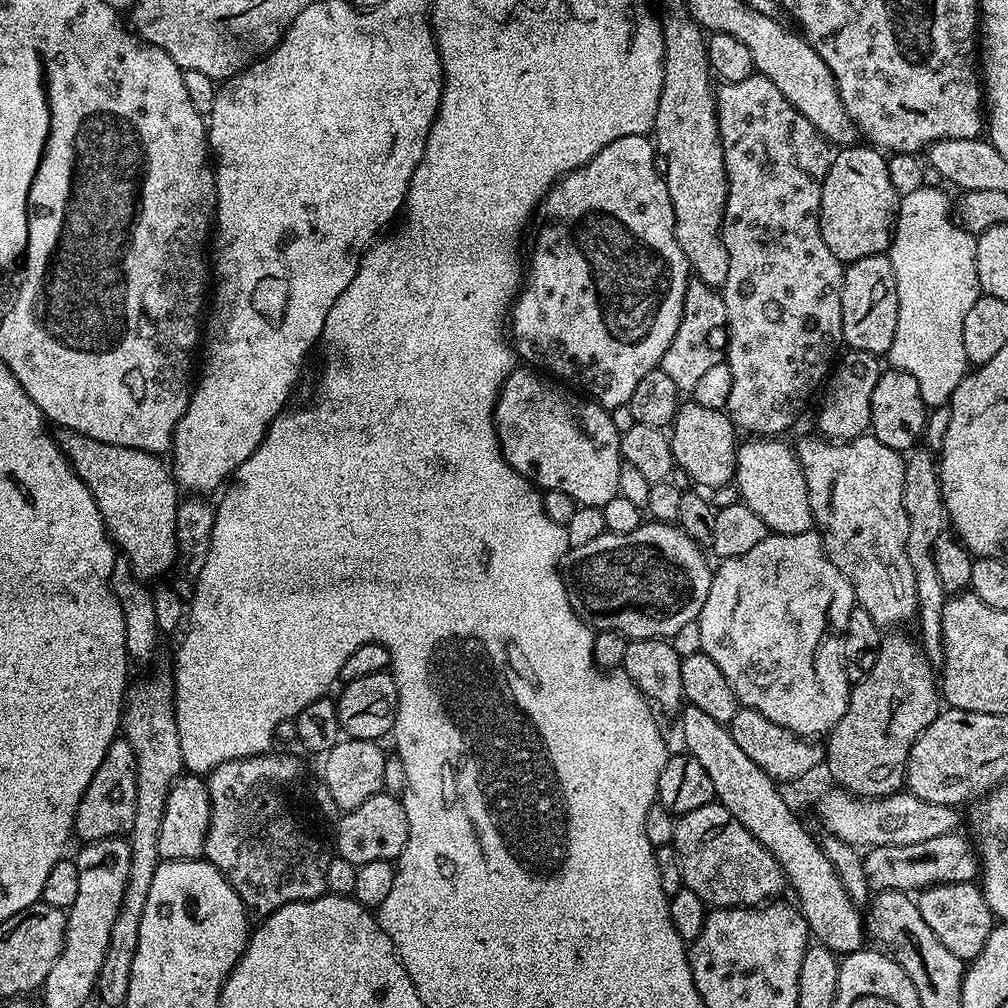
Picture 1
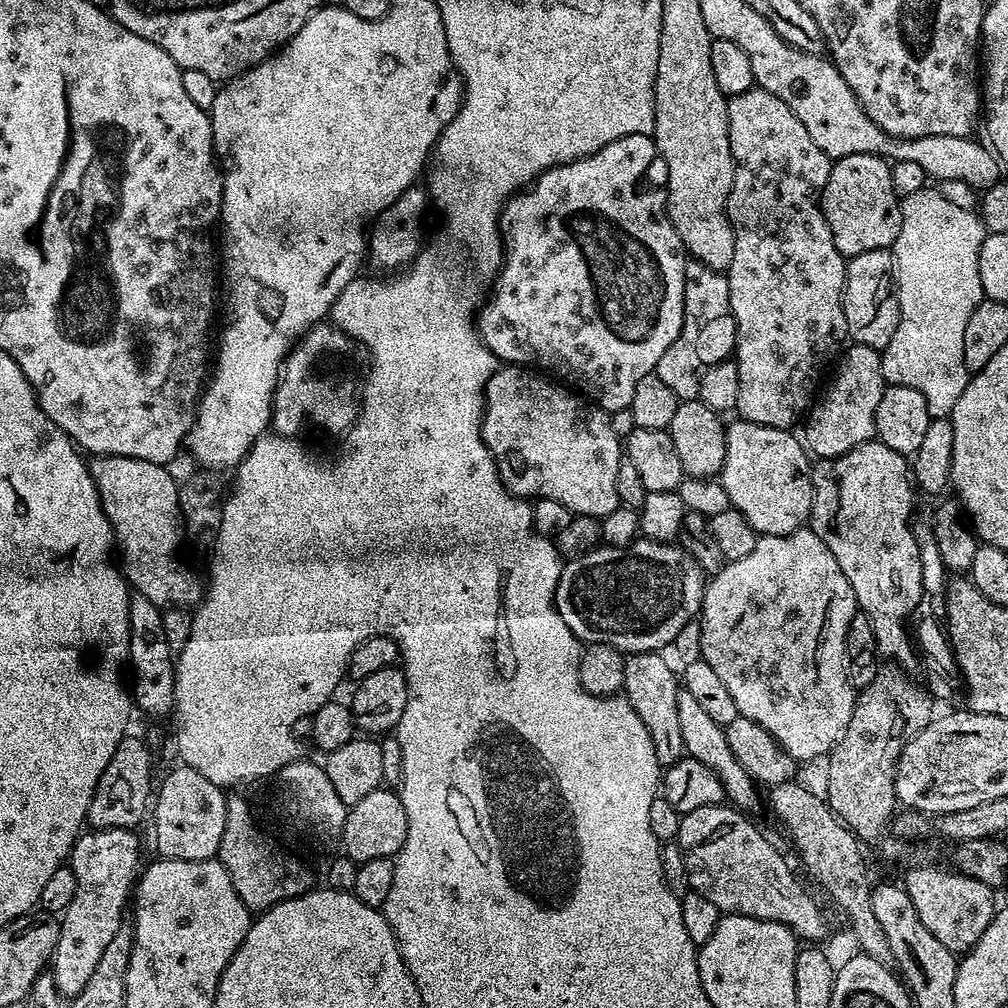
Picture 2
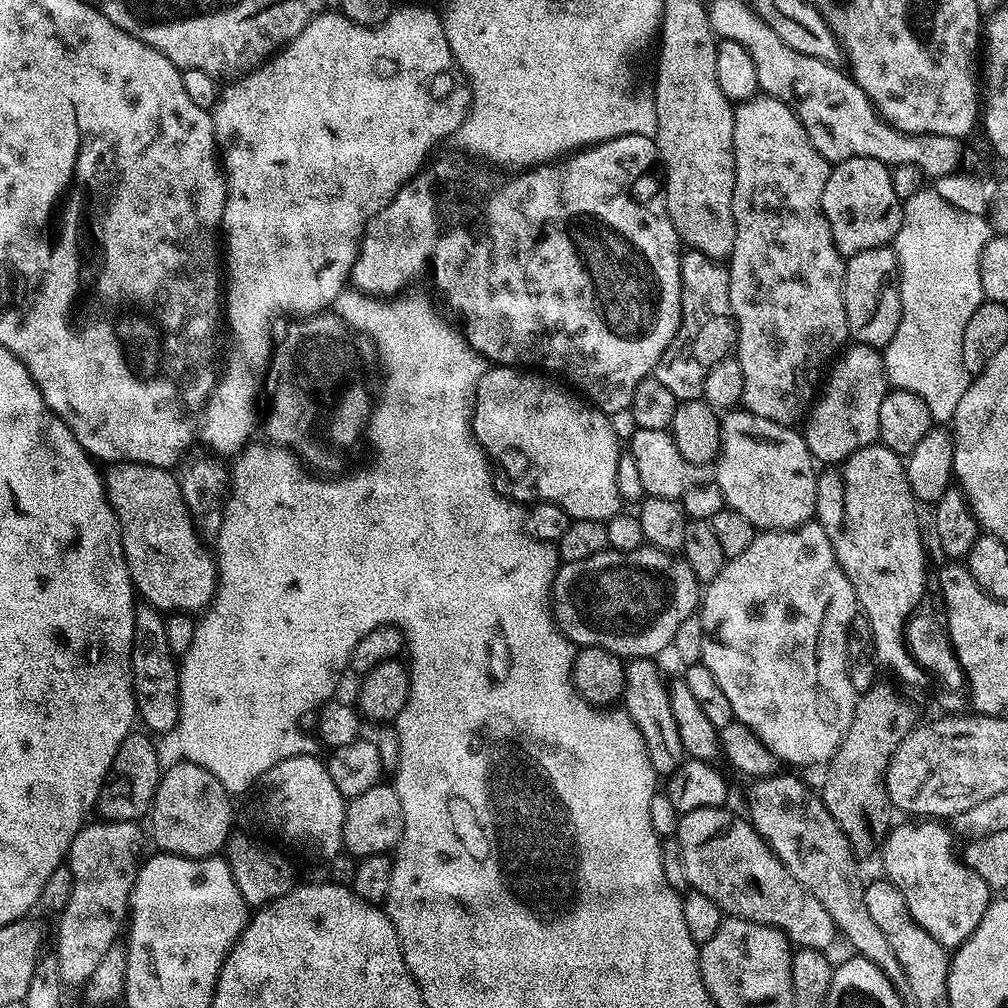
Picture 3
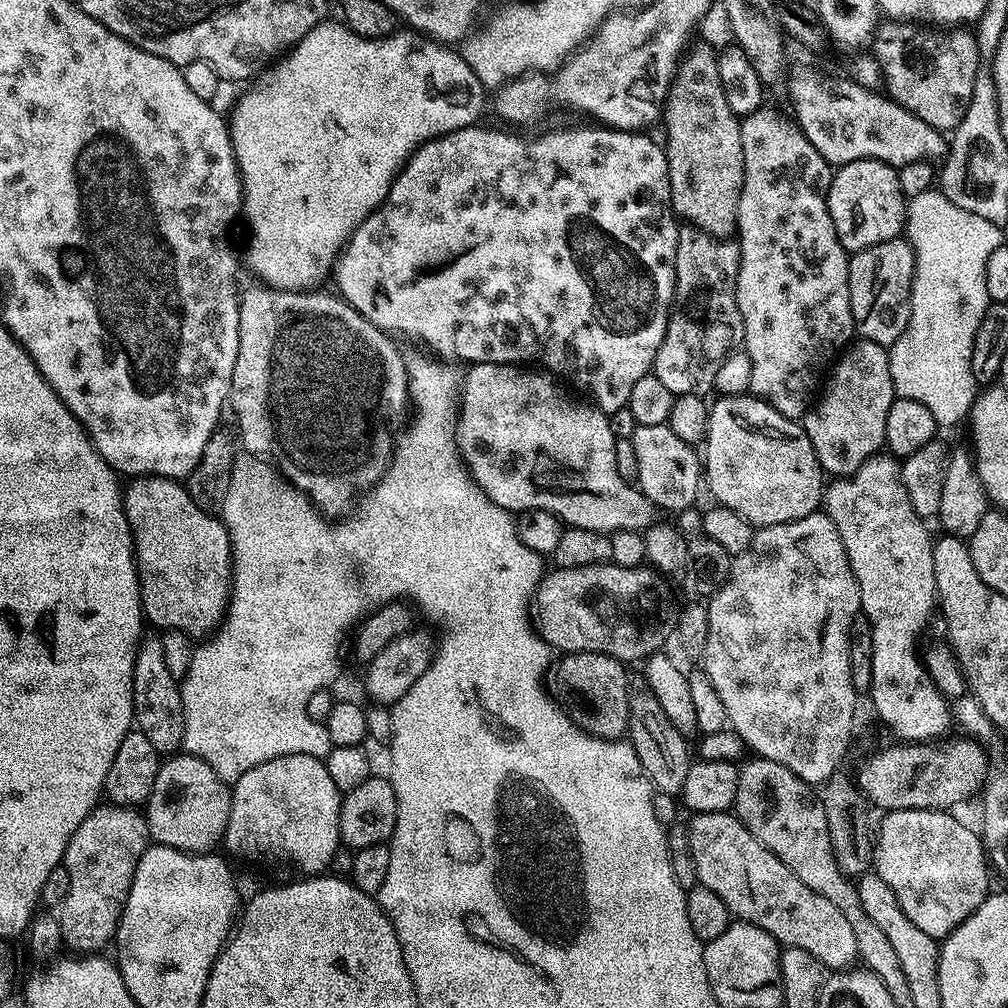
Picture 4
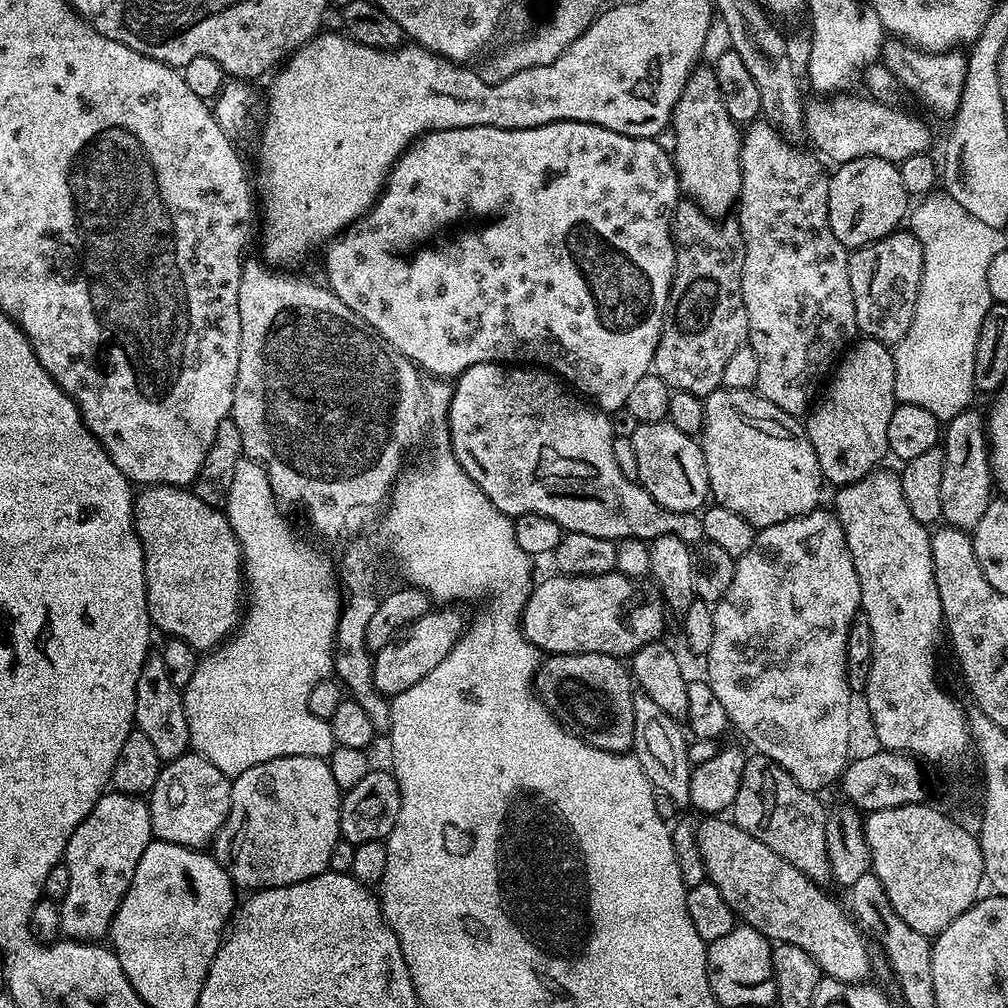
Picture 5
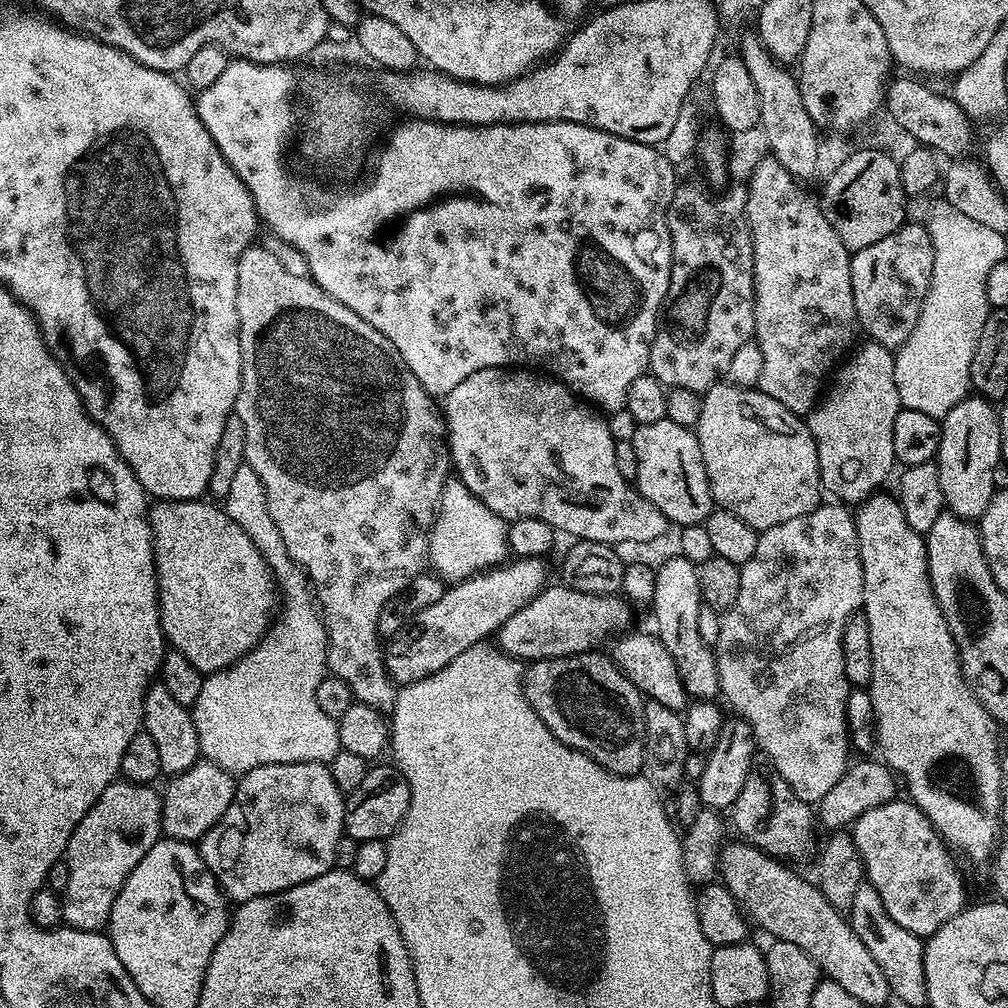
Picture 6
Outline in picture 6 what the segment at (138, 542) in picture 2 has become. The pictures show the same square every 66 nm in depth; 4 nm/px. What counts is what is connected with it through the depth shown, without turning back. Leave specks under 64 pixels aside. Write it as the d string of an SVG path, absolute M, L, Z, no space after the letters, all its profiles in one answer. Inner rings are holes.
M204 498L162 500L153 503L148 513L156 563L156 600L160 604L164 639L172 650L184 655L203 674L220 672L242 659L267 634L278 608L278 585L258 546L254 546L250 534L216 504L219 503Z

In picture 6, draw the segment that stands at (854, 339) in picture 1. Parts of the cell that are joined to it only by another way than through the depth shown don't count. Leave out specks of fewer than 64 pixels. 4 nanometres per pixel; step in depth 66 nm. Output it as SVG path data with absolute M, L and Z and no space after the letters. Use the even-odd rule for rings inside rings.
M905 222L874 246L851 253L852 289L856 319L869 341L890 349L901 348L910 338L928 293L934 270L934 246L923 223Z

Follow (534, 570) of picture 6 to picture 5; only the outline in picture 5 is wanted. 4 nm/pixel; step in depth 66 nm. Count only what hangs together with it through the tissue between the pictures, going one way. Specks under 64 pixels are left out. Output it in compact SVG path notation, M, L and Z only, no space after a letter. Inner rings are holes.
M448 606L439 610L427 612L422 618L418 618L413 624L404 629L402 635L391 640L386 646L382 646L380 652L375 653L372 665L374 666L374 686L383 696L389 698L402 694L414 686L414 682L422 682L446 654L460 639L466 628L466 620L452 613L453 609Z

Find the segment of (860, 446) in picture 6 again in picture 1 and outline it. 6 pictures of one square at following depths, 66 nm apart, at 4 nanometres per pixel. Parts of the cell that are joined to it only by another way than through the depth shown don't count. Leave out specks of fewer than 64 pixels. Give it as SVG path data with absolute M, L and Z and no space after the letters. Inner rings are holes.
M845 351L835 361L823 389L824 401L820 404L820 413L816 416L816 424L820 427L819 435L825 440L843 442L865 435L869 431L870 394L872 387L882 371L881 361L868 352ZM844 356L844 357L843 357ZM828 388L828 389L827 389Z

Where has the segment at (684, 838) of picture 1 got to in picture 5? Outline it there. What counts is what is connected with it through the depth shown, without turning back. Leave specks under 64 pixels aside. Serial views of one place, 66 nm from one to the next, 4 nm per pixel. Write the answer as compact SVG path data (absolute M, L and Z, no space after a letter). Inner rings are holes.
M704 818L696 829L696 841L700 851L700 860L704 864L704 875L707 883L718 886L718 894L726 898L733 912L747 927L758 930L776 944L798 946L798 950L806 950L810 958L819 966L821 973L829 980L858 984L869 979L874 968L874 960L868 957L864 946L865 937L861 929L854 923L853 917L844 912L824 893L825 889L802 874L786 858L774 854L766 842L754 838L746 830L742 830L728 818Z

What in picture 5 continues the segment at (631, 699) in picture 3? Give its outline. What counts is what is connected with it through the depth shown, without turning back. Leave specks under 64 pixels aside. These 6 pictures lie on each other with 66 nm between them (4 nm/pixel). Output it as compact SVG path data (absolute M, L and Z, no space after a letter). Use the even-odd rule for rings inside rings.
M642 691L636 692L634 698L634 738L632 748L638 763L646 774L646 778L651 782L653 789L661 797L669 796L680 808L688 808L691 805L690 798L690 778L692 768L688 763L689 741L683 727L666 710L661 710L650 698ZM681 728L681 729L680 729ZM664 795L664 796L663 796Z

